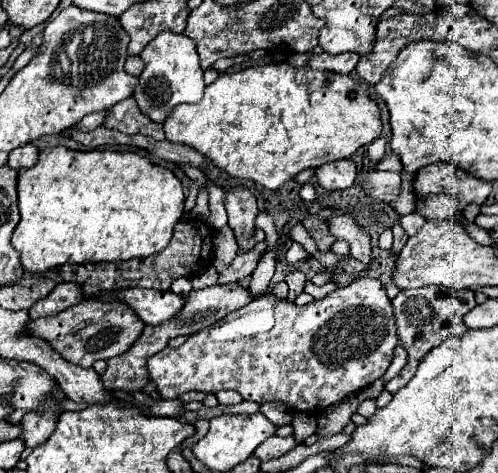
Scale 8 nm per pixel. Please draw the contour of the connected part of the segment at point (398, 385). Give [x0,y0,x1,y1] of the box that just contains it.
[386,285,476,393]

